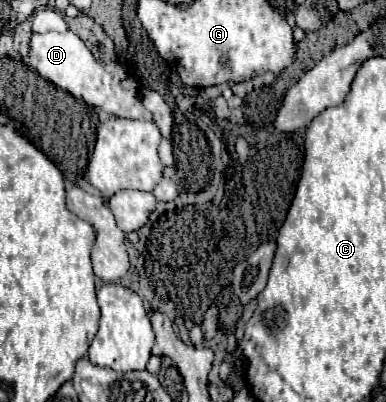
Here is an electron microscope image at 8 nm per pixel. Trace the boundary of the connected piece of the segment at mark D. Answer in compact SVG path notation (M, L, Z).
M72 31L66 33L34 33L30 41L30 67L38 71L44 79L52 81L56 87L68 91L72 97L86 101L92 107L106 111L108 115L152 121L152 113L138 99L138 81L136 77L118 61L102 63L98 61L86 43Z

